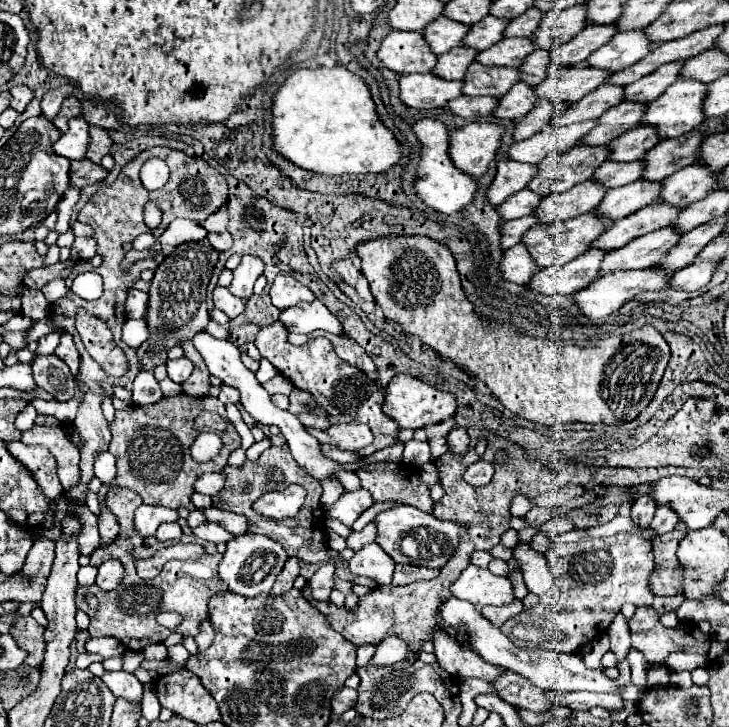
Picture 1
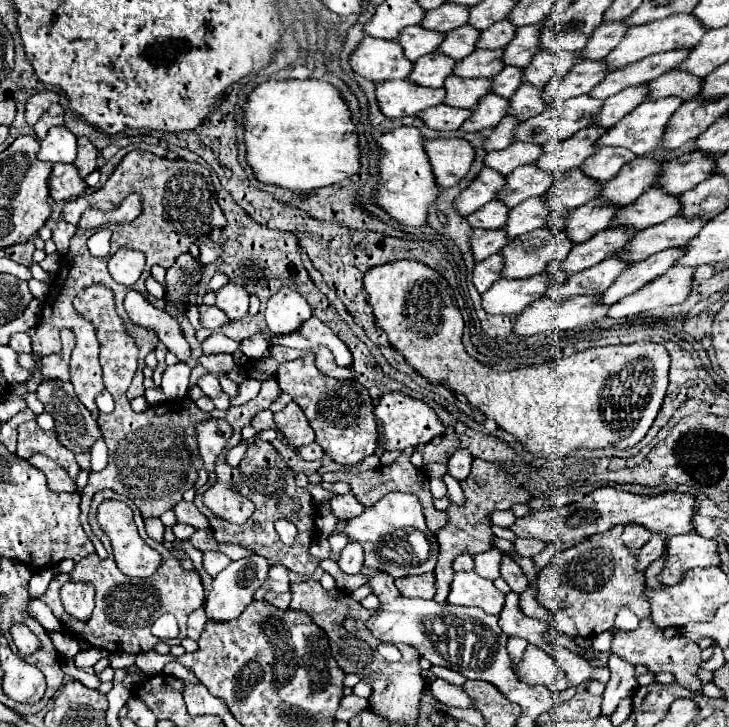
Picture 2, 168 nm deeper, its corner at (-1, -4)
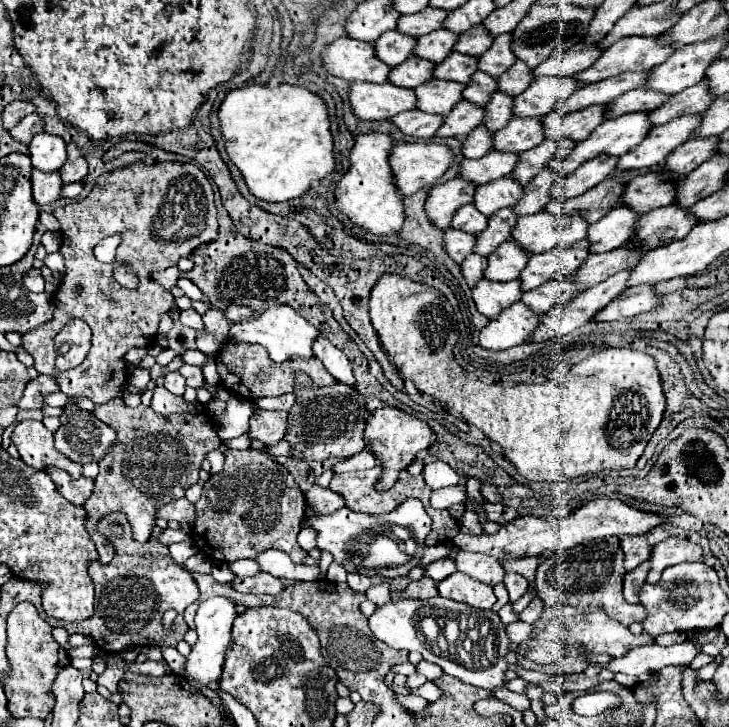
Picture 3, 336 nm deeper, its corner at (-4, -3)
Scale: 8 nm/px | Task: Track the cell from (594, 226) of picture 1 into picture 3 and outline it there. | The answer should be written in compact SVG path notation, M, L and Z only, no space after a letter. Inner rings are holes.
M504 241L494 253L488 255L488 269L486 269L486 279L492 281L510 281L518 279L522 273L522 267L526 267L530 255L526 255L526 249L520 243Z

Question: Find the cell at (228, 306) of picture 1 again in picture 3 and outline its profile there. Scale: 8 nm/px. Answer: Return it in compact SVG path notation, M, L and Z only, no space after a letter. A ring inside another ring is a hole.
M194 309L182 311L182 313L180 313L180 321L182 321L186 327L192 327L192 329L196 329L198 333L202 333L204 323L202 323L202 315L200 315L198 311L194 311Z

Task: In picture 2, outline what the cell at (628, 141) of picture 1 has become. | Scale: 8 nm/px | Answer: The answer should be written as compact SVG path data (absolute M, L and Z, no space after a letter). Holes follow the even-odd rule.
M601 148L593 156L589 156L579 168L585 176L589 176L595 182L607 182L619 168L627 162L631 162L635 156L627 152L625 148Z

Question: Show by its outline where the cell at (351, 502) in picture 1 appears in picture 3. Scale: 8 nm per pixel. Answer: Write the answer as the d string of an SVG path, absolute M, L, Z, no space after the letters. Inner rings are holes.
M312 485L312 489L306 491L306 503L314 505L316 513L320 513L320 515L334 513L334 511L344 507L344 501L342 501L342 497L336 491L324 489L320 485Z

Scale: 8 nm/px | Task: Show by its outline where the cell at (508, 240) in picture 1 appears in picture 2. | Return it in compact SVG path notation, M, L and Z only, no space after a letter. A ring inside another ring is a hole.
M473 230L469 238L475 260L485 260L487 256L497 254L505 242L507 238L503 236L503 230Z

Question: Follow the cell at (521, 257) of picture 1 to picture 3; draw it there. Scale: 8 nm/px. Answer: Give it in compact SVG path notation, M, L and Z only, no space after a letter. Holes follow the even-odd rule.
M474 253L474 255L468 255L468 257L464 259L464 263L462 263L462 273L464 273L464 277L466 277L466 281L468 281L468 285L470 285L472 289L476 287L478 281L484 279L482 271L486 271L486 257Z

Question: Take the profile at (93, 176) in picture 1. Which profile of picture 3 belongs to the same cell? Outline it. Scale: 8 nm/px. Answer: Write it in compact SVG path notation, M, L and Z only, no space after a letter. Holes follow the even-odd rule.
M34 169L32 173L32 193L34 193L34 201L38 205L48 205L60 199L64 189L64 183L58 175L58 171L38 171Z

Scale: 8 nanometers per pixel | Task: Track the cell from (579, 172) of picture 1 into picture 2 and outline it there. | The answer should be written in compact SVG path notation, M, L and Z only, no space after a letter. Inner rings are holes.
M519 166L505 176L505 186L497 192L497 200L507 208L515 208L519 202L531 196L543 196L551 188L555 174L539 172L535 166Z

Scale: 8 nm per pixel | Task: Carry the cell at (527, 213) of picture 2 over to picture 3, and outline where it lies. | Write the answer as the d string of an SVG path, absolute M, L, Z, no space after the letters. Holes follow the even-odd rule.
M500 209L494 215L488 217L488 227L478 233L478 243L474 247L474 253L480 253L488 257L492 251L496 251L498 245L510 239L510 227L518 221L518 215L514 215L514 209Z

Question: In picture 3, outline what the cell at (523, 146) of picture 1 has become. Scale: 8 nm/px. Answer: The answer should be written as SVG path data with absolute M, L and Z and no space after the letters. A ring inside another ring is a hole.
M490 151L480 159L464 159L460 165L460 177L484 185L494 179L510 175L516 163L518 163L518 153Z

